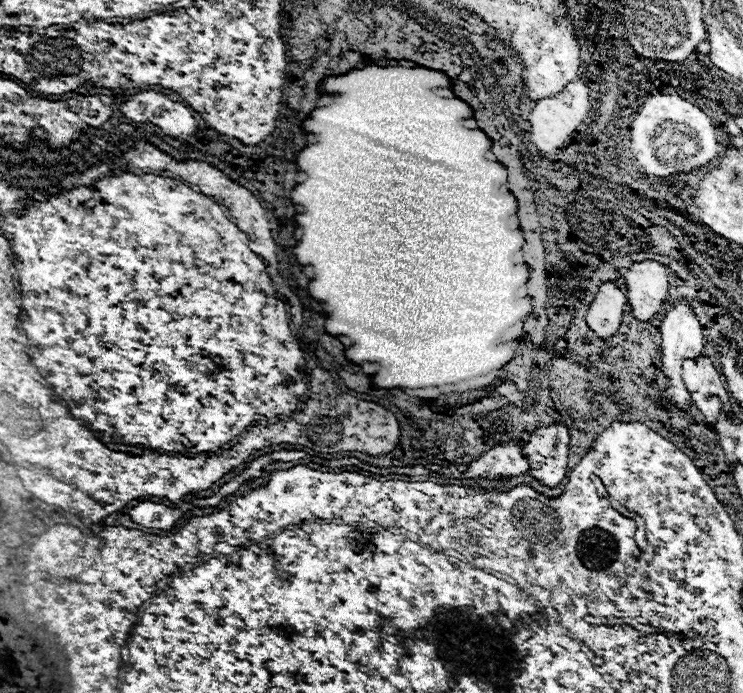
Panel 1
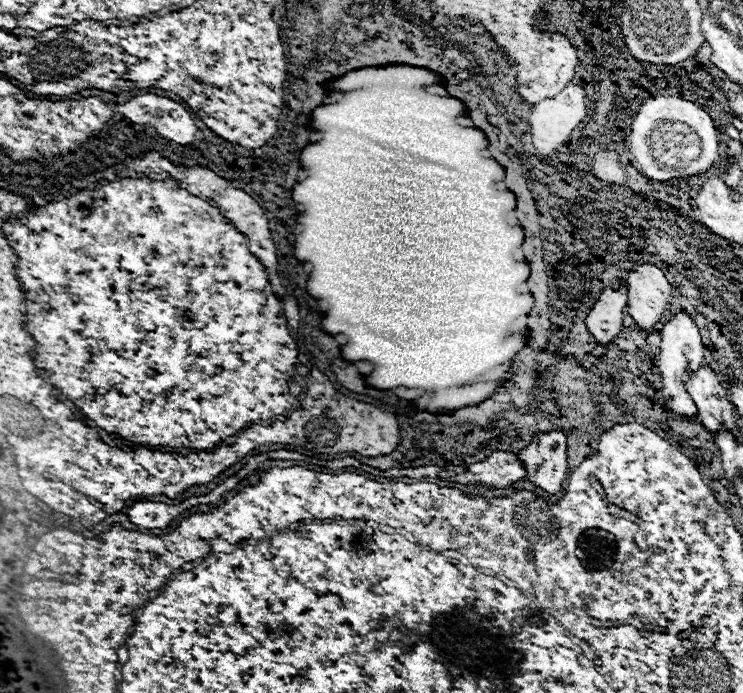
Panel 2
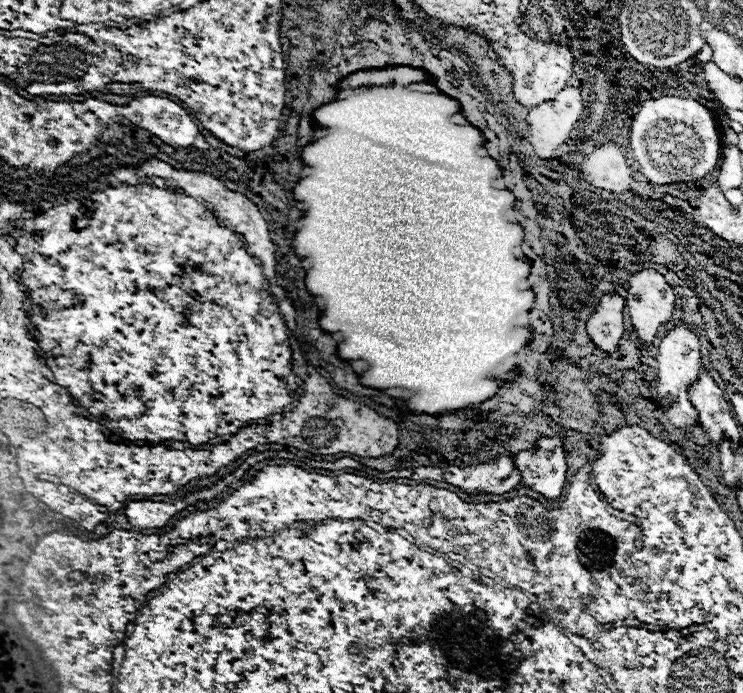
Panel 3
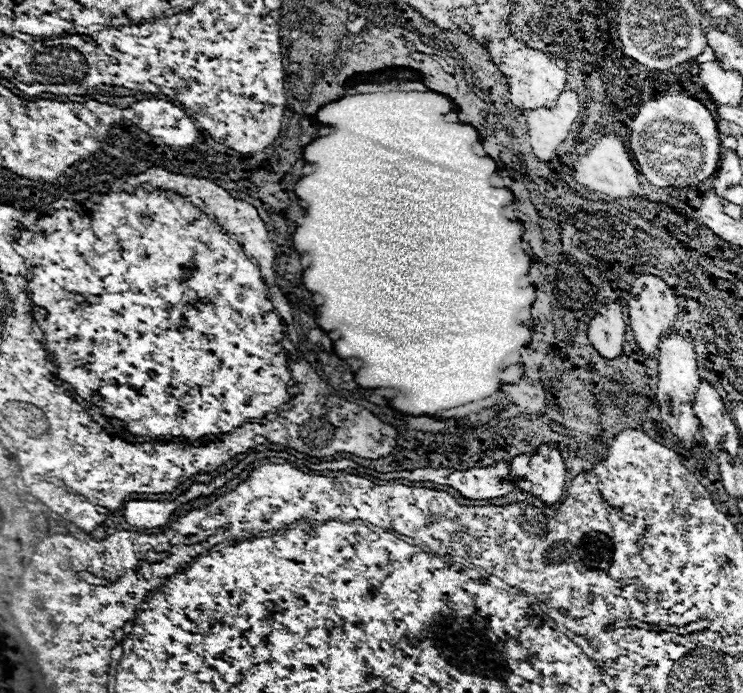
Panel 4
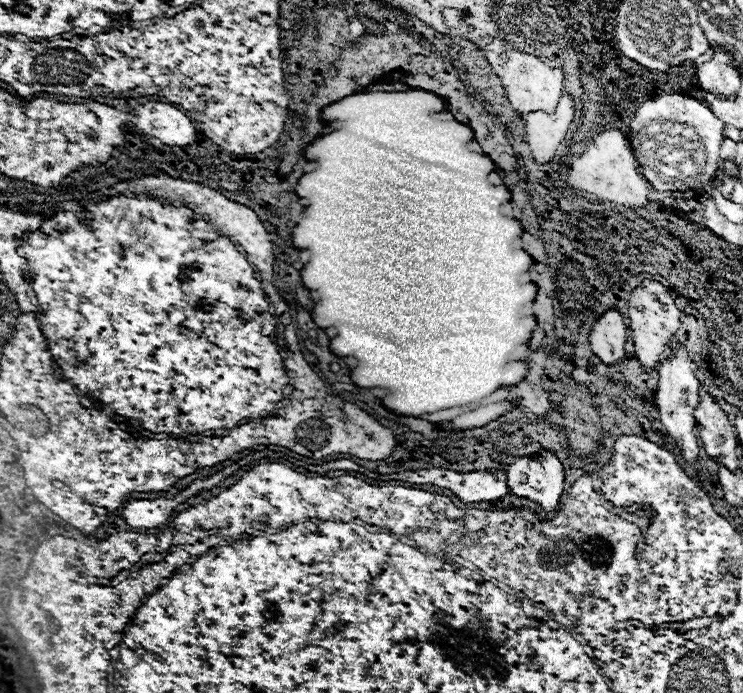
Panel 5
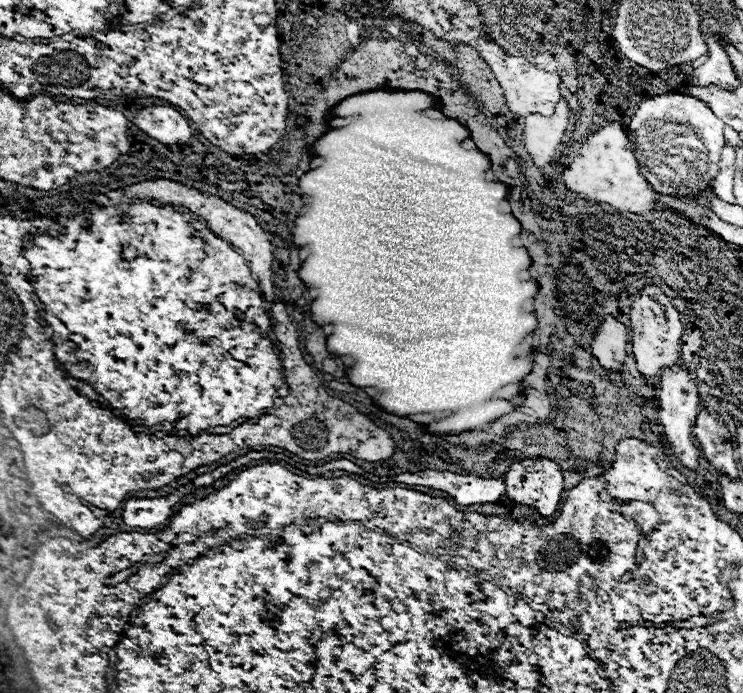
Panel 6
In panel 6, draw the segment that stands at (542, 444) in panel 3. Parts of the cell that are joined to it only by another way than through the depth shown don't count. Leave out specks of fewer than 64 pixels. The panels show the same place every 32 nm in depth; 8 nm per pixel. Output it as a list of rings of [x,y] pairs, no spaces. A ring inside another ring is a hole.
[[[550,458],[518,460],[506,474],[506,494],[520,504],[532,504],[542,516],[558,510],[564,492],[564,476],[560,464]]]

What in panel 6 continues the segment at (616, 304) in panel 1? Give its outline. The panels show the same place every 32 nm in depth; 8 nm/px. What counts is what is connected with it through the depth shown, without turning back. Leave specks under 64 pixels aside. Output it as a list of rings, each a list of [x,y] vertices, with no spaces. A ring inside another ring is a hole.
[[[606,316],[592,338],[592,354],[604,368],[620,368],[626,358],[626,326],[616,316]]]

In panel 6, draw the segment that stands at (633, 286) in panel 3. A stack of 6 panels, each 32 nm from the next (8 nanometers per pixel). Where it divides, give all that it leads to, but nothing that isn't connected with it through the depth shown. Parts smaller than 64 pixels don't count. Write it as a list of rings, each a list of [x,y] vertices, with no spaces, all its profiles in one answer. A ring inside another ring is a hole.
[[[646,284],[630,302],[630,330],[632,330],[632,354],[636,358],[638,370],[654,378],[660,374],[660,368],[664,364],[672,364],[678,360],[678,348],[680,348],[680,312],[672,306],[668,296],[662,292],[656,284]]]

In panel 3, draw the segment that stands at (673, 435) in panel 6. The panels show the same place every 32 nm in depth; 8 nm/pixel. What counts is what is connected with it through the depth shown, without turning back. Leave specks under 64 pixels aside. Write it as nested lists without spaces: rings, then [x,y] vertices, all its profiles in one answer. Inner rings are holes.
[[[676,322],[670,324],[670,328],[666,330],[662,342],[660,342],[660,352],[656,356],[658,360],[658,376],[660,376],[660,384],[658,384],[658,396],[660,396],[660,404],[664,414],[672,420],[672,424],[676,426],[692,426],[698,422],[698,412],[690,400],[688,394],[688,384],[696,378],[700,366],[702,366],[702,358],[700,358],[700,342],[696,332],[684,324],[684,322]]]

